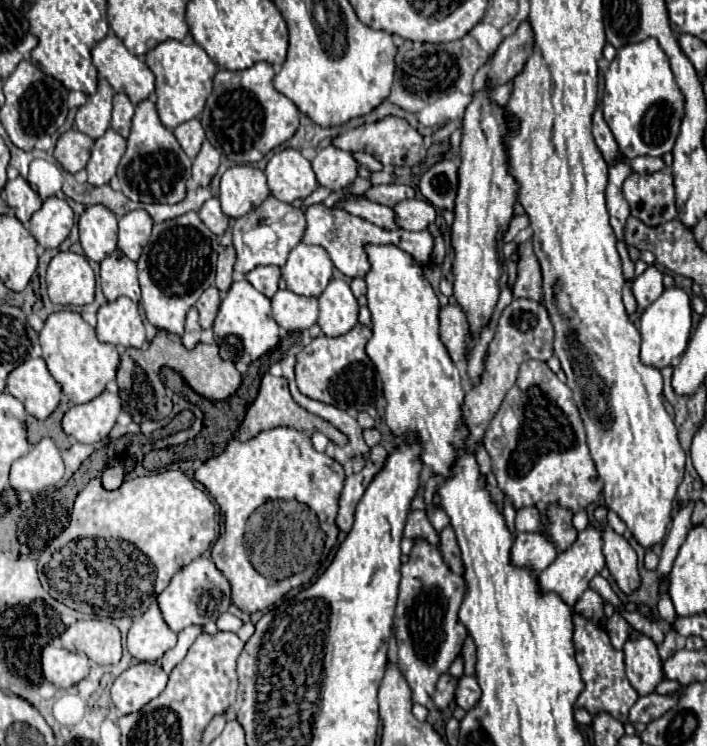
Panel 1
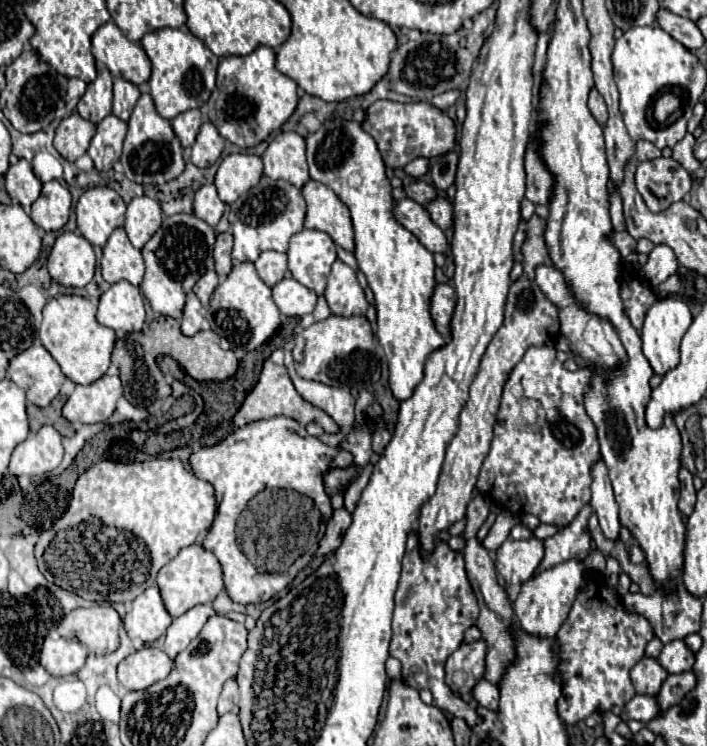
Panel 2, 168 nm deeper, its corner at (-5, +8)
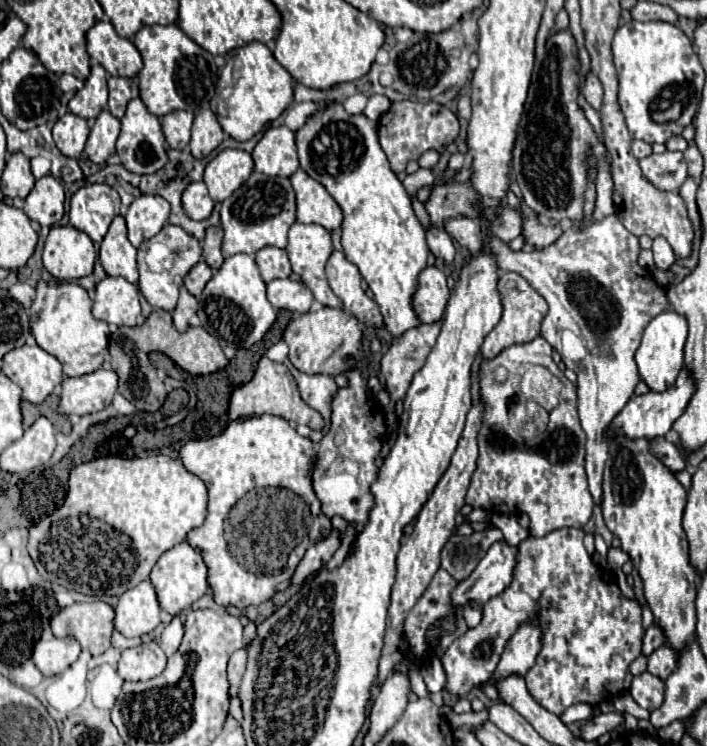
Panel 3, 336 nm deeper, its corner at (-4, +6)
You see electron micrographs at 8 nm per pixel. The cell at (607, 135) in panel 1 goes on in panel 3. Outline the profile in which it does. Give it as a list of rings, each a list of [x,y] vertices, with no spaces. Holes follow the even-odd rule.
[[[588,72],[588,74],[586,74],[586,82],[584,82],[584,88],[582,88],[582,94],[584,94],[586,102],[588,102],[594,110],[600,110],[604,92],[602,92],[602,84],[600,84],[600,80],[598,80],[598,76],[596,76],[594,72]]]

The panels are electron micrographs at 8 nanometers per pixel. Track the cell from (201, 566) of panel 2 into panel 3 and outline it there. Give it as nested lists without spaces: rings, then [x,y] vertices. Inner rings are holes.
[[[180,542],[178,546],[166,550],[166,554],[162,554],[162,558],[158,558],[158,562],[154,564],[154,568],[150,572],[150,580],[156,588],[160,608],[164,612],[168,612],[170,616],[178,614],[184,608],[190,608],[190,604],[196,602],[198,598],[202,598],[208,590],[206,572],[208,570],[206,570],[206,564],[204,564],[200,552],[194,550],[188,542]]]

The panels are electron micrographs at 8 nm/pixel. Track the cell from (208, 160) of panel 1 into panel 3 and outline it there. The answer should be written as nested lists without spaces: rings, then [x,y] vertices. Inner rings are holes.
[[[200,110],[192,124],[192,140],[190,150],[194,158],[204,158],[212,150],[220,146],[224,140],[224,130],[216,120],[216,114],[212,110]]]

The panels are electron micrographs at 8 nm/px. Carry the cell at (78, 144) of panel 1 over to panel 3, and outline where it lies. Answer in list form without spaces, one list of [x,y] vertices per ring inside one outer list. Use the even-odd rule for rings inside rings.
[[[66,112],[54,124],[54,130],[52,130],[58,150],[70,158],[80,158],[84,144],[86,144],[86,138],[88,138],[88,132],[90,132],[88,122],[72,112]]]

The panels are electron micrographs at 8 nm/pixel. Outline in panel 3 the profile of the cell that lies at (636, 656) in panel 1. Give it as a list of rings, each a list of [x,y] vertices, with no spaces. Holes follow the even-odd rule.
[[[642,672],[640,676],[636,676],[632,680],[630,694],[638,702],[638,706],[642,706],[642,708],[646,708],[646,710],[652,712],[658,706],[662,706],[664,682],[658,676],[652,676],[650,672]]]

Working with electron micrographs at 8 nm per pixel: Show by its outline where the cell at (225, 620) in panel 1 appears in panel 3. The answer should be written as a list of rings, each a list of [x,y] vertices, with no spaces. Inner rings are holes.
[[[176,616],[176,618],[172,618],[172,622],[164,628],[162,638],[160,638],[160,646],[162,646],[162,650],[164,650],[166,656],[172,656],[172,654],[178,650],[180,642],[182,642],[182,634],[184,634],[182,626],[184,626],[184,622]]]

